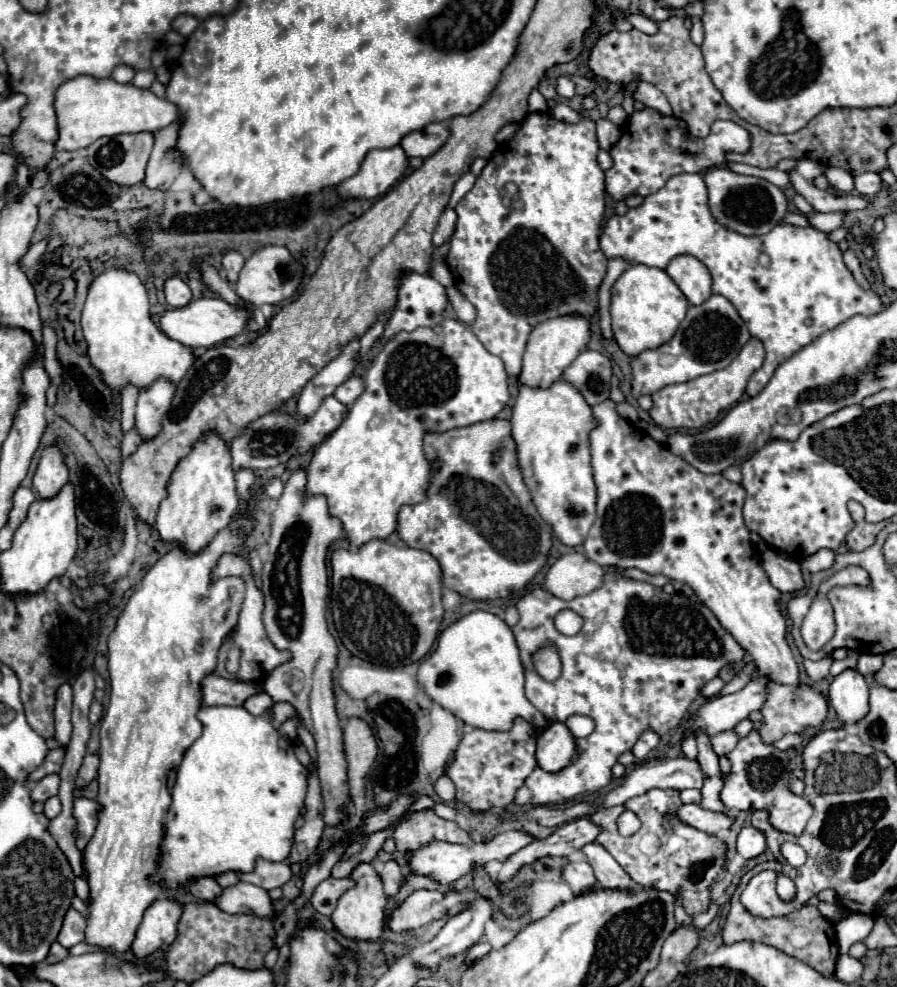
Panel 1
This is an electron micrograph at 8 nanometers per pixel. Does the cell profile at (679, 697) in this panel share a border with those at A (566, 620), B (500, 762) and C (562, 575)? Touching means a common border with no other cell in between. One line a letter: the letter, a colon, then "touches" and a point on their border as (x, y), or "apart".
A: touches (575, 613)
B: touches (521, 785)
C: touches (574, 597)

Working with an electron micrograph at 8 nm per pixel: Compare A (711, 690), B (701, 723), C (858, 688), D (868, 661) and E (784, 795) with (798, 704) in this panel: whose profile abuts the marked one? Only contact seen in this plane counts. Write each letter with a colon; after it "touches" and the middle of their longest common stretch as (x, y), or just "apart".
A: apart
B: touches (765, 696)
C: touches (829, 704)
D: apart
E: touches (763, 740)

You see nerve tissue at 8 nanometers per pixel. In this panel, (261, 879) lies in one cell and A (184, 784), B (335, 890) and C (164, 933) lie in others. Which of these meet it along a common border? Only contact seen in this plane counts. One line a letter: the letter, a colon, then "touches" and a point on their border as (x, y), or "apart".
A: touches (261, 859)
B: apart
C: apart

